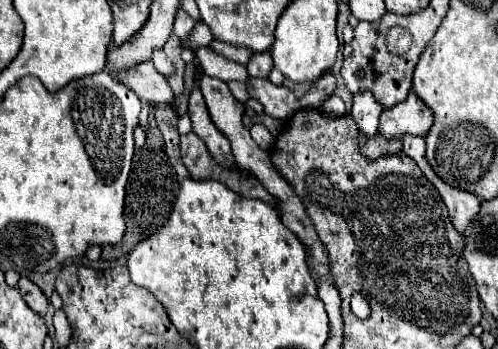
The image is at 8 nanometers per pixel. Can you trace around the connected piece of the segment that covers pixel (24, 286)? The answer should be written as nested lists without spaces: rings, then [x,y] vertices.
[[[21,277],[19,279],[19,291],[21,291],[21,297],[25,299],[25,303],[37,315],[45,315],[45,311],[47,311],[47,299],[45,299],[45,295],[41,293],[41,289],[35,283],[31,283],[27,277]]]

